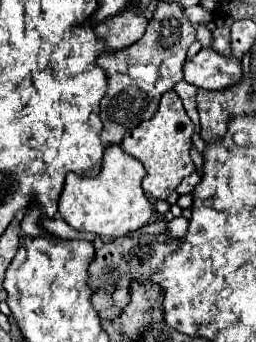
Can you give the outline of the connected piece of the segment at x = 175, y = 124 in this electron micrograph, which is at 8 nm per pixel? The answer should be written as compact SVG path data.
M167 91L151 121L139 123L139 127L135 127L125 135L121 143L123 149L129 155L135 155L145 165L147 175L143 177L143 189L147 197L167 199L175 191L175 187L195 171L195 163L189 155L189 143L193 133L195 133L195 125L187 117L181 99L177 97L175 91Z

